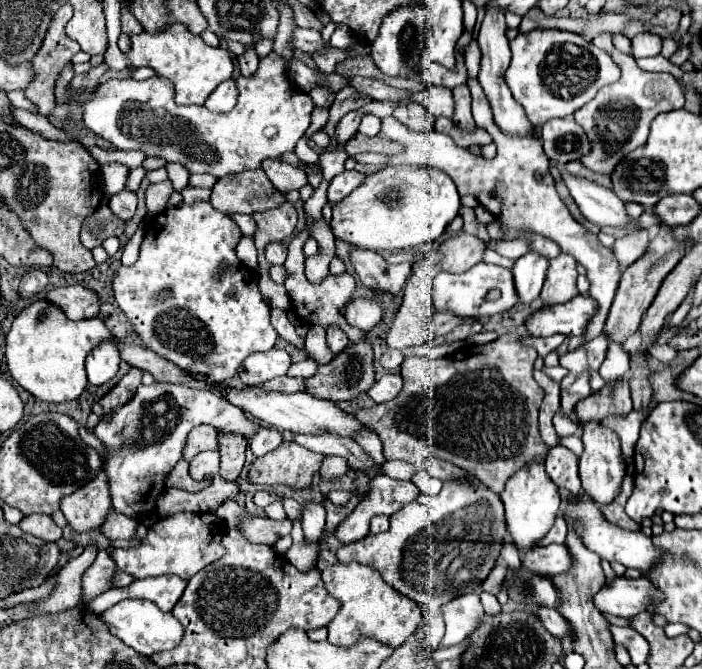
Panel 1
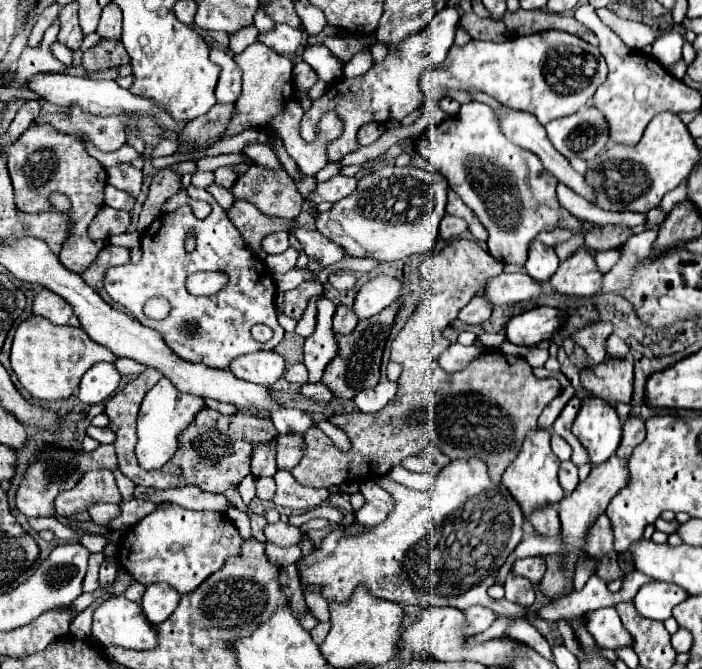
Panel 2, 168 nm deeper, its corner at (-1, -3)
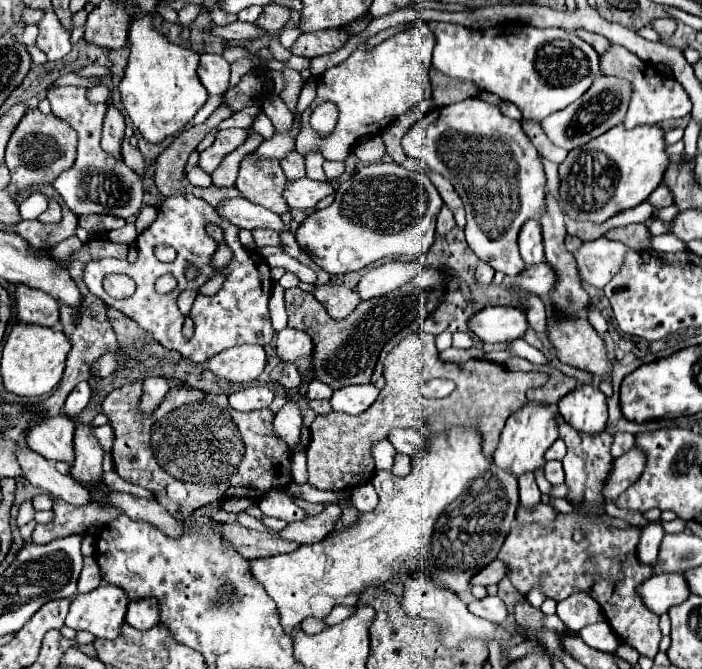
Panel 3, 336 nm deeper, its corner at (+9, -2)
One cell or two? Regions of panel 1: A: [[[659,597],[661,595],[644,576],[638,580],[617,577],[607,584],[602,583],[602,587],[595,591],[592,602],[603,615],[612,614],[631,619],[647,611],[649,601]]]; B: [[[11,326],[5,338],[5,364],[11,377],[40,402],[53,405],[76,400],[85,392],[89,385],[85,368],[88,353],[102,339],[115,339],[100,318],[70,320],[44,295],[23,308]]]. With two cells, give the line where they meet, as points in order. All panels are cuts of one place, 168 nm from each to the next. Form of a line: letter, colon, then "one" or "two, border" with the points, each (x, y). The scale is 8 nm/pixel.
A: one
B: one

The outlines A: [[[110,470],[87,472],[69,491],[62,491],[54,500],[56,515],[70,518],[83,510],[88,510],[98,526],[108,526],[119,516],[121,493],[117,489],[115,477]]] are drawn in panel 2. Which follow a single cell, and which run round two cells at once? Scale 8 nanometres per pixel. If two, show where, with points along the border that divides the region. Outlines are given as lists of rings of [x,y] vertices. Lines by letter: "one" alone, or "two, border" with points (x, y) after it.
A: two, border (119, 505), (113, 502), (95, 502), (87, 509)

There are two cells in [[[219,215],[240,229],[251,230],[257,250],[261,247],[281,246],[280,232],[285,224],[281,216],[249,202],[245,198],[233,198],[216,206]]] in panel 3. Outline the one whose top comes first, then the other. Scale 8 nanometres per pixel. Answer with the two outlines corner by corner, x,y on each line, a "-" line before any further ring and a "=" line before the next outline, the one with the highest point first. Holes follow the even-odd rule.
233,198
216,206
219,215
240,229
271,229
277,233
284,232
285,224
281,216
249,202
245,198
=
255,229
252,231
257,250
261,247
281,246
280,234
271,229

